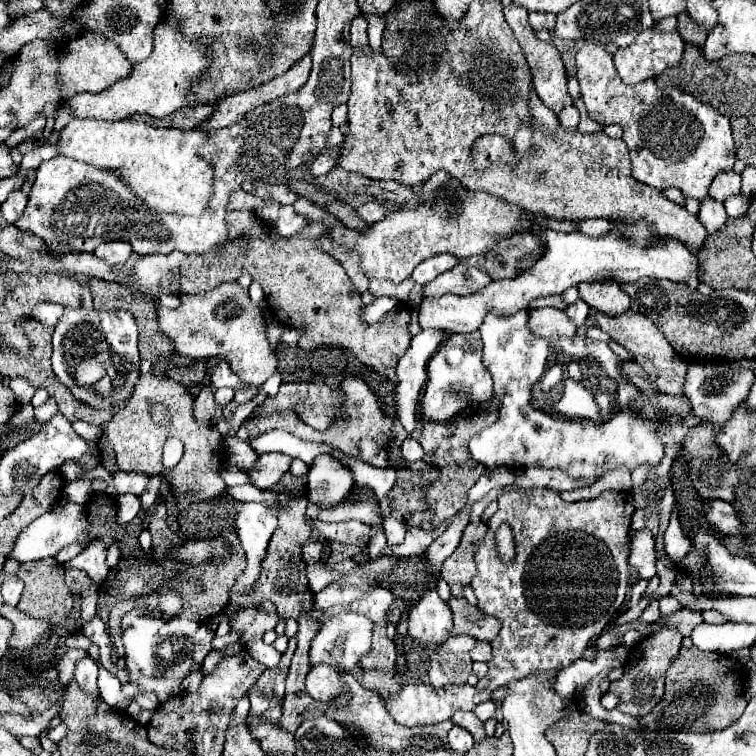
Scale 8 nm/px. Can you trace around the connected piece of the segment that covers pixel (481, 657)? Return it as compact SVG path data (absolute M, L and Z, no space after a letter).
M477 641L475 647L471 649L471 659L473 661L489 661L491 659L491 645L485 641Z

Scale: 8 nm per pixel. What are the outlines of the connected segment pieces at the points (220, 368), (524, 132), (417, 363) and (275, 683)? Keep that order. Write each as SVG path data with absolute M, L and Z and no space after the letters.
M223 361L215 367L215 371L213 371L213 375L211 375L211 385L213 385L213 387L231 387L231 389L241 389L241 387L245 387L245 385L237 379L237 375L235 375Z
M523 125L523 127L519 127L519 131L517 131L517 135L515 135L515 149L517 149L519 153L527 153L529 143L531 143L531 129Z
M425 329L411 339L409 349L397 363L397 417L407 433L415 429L415 409L421 387L427 381L427 363L445 339L445 331Z
M289 639L289 647L287 651L281 655L281 665L275 667L275 669L267 669L263 671L263 675L259 677L257 681L257 689L267 693L267 695L277 695L279 699L283 699L283 693L285 693L285 677L289 673L289 663L291 663L291 657L295 653L295 647L297 647L297 639Z

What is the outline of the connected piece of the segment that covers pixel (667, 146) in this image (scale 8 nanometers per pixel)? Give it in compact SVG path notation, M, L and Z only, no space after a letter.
M589 43L587 49L579 49L577 53L577 79L581 85L581 97L589 117L601 125L621 125L623 141L627 143L631 155L631 177L637 179L639 183L651 185L659 191L677 187L683 191L685 197L693 197L701 201L707 195L713 177L719 171L727 171L733 167L735 147L733 147L729 119L717 113L707 103L699 103L693 95L675 87L661 89L653 79L635 85L625 85L617 75L613 57L605 51L603 45L593 45L593 43Z

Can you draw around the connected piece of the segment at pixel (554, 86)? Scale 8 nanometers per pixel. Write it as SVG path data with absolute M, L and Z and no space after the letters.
M515 3L507 5L507 7L505 7L505 19L507 19L507 23L511 25L517 41L519 41L521 47L523 47L523 53L525 53L527 63L529 63L529 67L531 67L533 87L535 87L539 99L541 99L551 111L557 111L557 113L561 113L563 107L573 105L573 101L571 101L571 97L569 97L569 93L567 93L565 67L563 67L561 55L559 55L559 51L555 49L555 45L545 43L545 41L539 41L539 39L535 37L533 29L531 29L531 25L529 25L529 21L527 21L527 11L525 11L523 7L519 7L519 5L515 5Z

